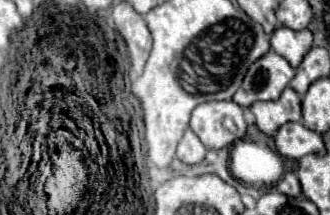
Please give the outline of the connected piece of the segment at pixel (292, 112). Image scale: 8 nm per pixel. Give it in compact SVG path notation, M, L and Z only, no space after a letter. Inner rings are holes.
M287 87L279 101L257 101L251 105L257 127L265 135L275 135L277 129L289 121L301 121L301 97Z

